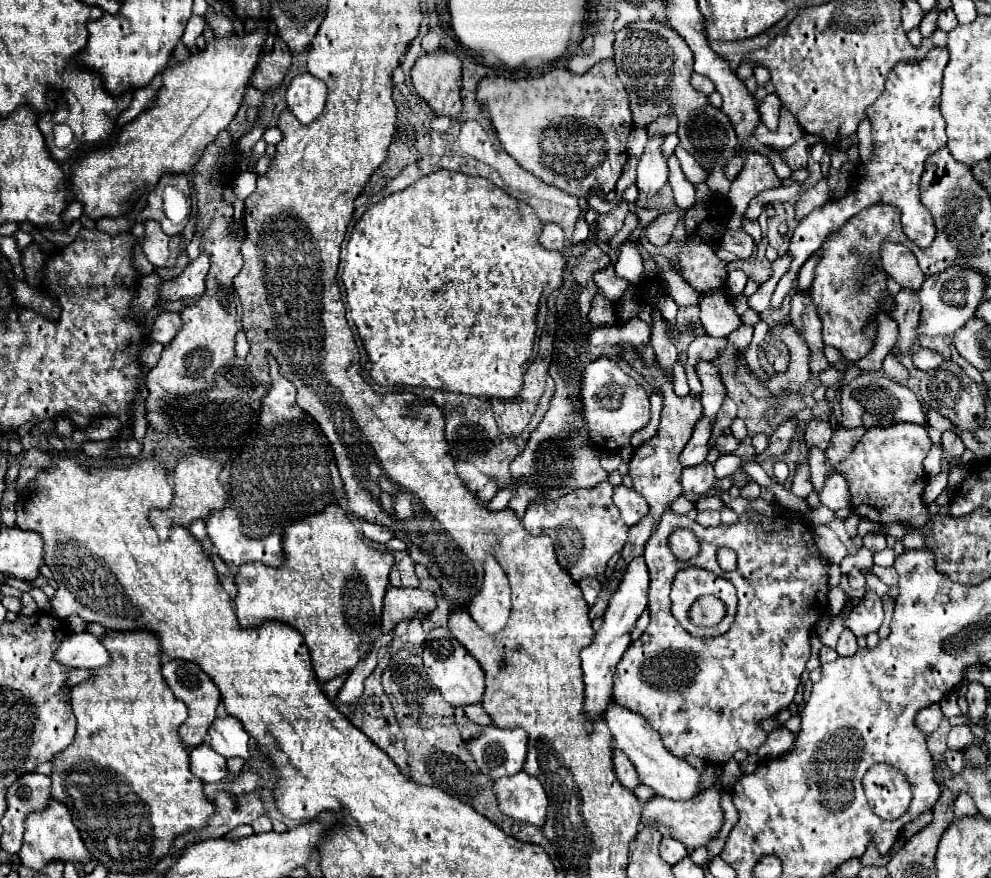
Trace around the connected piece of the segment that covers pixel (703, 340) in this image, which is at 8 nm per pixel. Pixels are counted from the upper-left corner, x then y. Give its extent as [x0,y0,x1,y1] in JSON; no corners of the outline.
[686,336,726,394]

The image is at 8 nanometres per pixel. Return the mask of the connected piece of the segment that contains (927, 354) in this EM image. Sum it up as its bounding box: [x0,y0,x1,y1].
[912,348,944,370]

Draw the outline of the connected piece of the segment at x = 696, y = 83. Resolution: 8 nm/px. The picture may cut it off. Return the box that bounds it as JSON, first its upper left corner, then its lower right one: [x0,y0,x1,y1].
[690,74,714,96]

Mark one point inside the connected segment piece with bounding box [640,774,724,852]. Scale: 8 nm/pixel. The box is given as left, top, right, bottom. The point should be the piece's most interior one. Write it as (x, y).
(693, 822)

